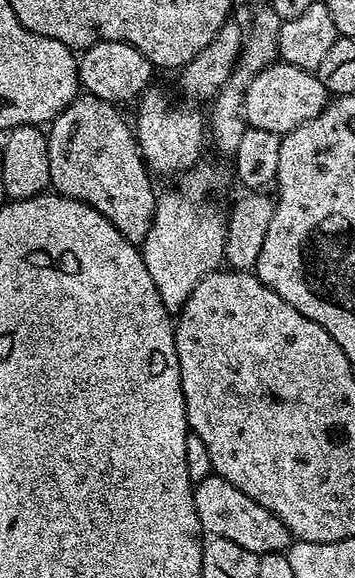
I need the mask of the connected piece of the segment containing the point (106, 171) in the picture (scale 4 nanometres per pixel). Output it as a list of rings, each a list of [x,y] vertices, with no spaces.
[[[85,93],[74,99],[69,108],[48,124],[51,161],[49,185],[56,194],[83,201],[91,205],[91,209],[103,213],[103,217],[107,217],[107,221],[111,221],[111,225],[115,225],[115,229],[119,229],[119,233],[123,233],[127,241],[139,245],[151,233],[159,191],[158,188],[153,188],[154,176],[145,165],[145,158],[141,155],[141,147],[137,144],[130,120],[128,123],[117,111],[120,110],[114,104]]]

